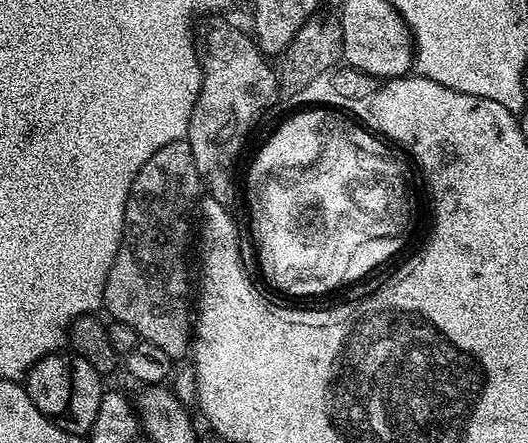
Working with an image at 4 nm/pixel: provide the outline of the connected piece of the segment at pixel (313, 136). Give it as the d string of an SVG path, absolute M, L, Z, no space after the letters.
M301 110L298 112L298 114L293 114L290 116L290 118L283 119L282 122L274 128L273 135L271 135L270 138L258 148L257 155L254 156L253 163L251 163L249 166L249 175L247 175L245 178L245 198L247 201L249 201L249 226L251 229L253 229L253 242L255 245L257 245L257 262L259 265L261 265L262 276L265 277L275 289L282 290L283 293L290 294L290 296L293 298L313 298L316 296L316 294L329 294L336 288L336 286L341 286L344 284L344 282L359 281L364 274L369 274L376 268L376 266L383 265L384 262L387 261L388 258L400 248L400 234L403 233L409 226L409 214L407 211L405 211L405 174L403 171L401 171L401 166L399 163L397 163L396 156L393 155L388 148L390 149L390 147L386 145L386 143L382 141L382 139L378 137L376 133L370 132L370 134L368 134L368 132L365 131L359 123L352 122L351 119L344 118L343 115L336 114L336 112L333 110Z

